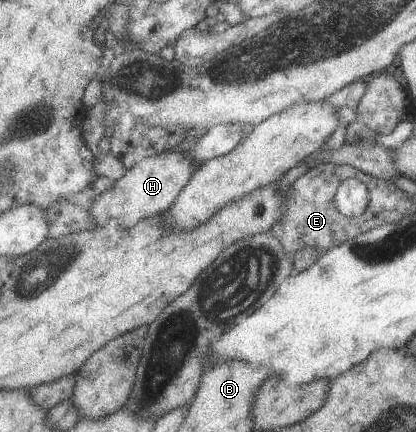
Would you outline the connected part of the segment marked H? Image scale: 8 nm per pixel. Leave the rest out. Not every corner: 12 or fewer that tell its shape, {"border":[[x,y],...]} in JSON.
{"border":[[183,151],[145,157],[91,201],[97,226],[164,213],[196,166]]}

